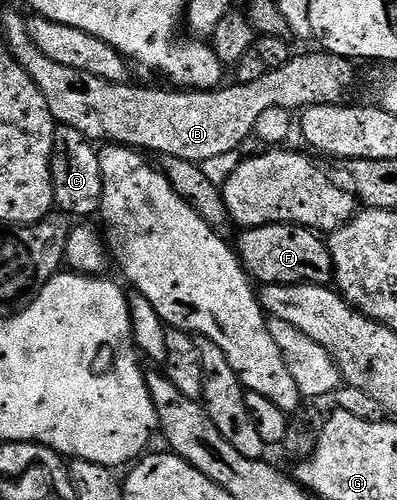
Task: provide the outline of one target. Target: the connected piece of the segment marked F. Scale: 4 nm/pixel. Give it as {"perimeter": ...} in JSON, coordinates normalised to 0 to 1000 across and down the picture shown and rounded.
{"perimeter":[[[683,446],[602,464],[599,508],[615,540],[647,568],[778,566],[826,570],[841,558],[841,504],[798,464],[738,446]]]}

